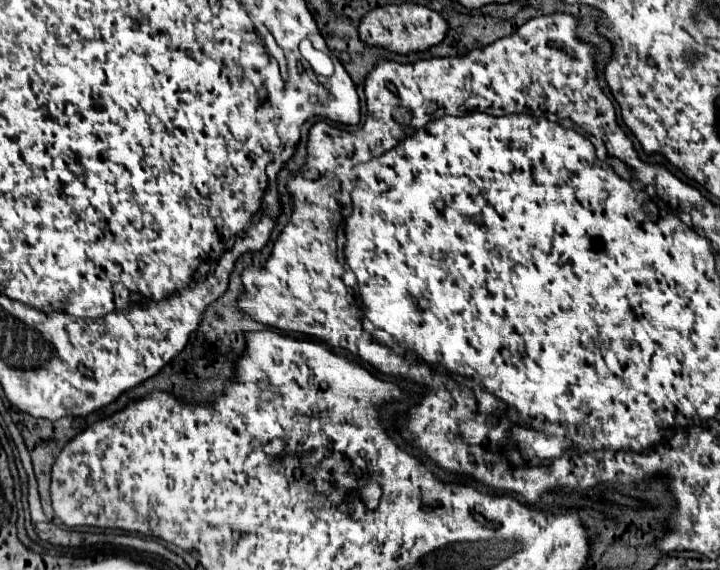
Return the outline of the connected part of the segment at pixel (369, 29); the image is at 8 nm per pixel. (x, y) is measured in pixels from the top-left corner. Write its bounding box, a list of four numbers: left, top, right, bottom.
[359,4,449,54]

